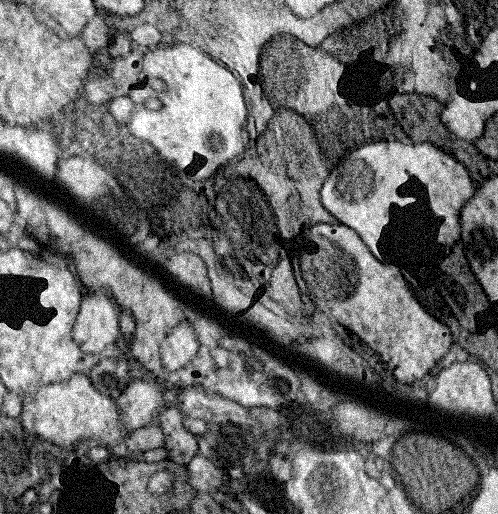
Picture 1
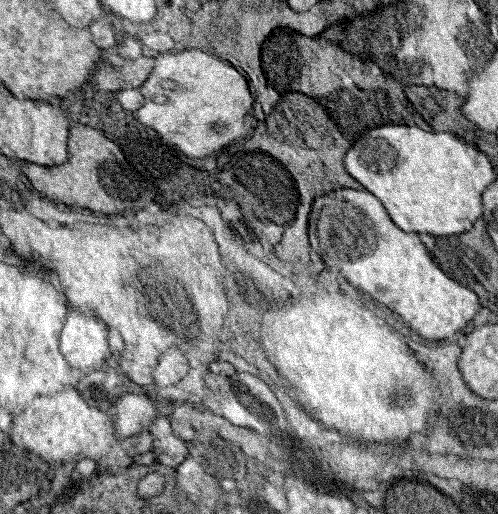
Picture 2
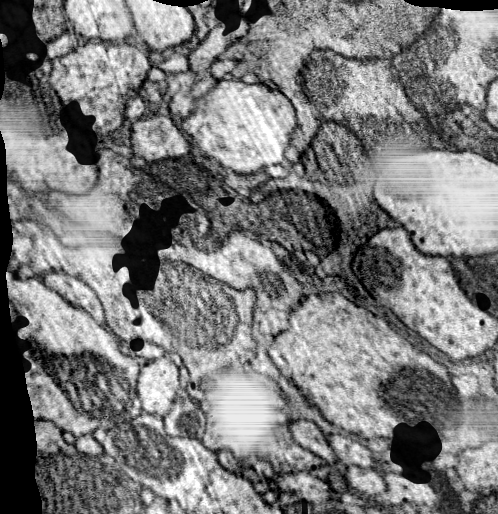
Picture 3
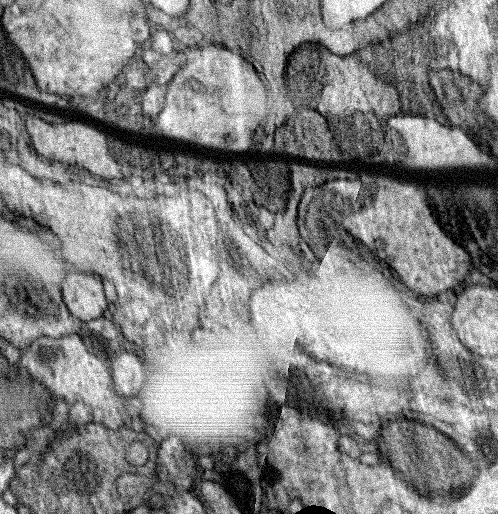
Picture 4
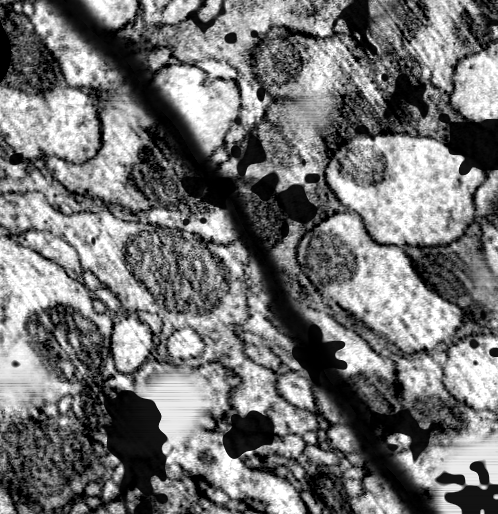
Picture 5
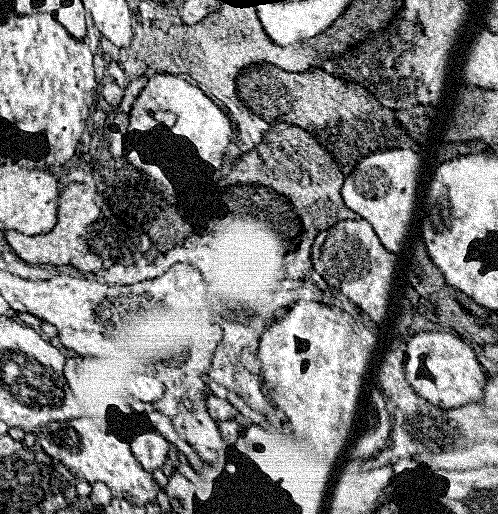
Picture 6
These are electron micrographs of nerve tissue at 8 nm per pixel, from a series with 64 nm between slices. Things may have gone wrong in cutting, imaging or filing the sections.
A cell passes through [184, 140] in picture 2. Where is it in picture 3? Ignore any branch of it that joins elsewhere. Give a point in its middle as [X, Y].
[241, 123]

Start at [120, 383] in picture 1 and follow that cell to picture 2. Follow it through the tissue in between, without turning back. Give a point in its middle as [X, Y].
[101, 388]

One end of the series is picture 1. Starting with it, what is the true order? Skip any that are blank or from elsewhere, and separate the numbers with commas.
1, 2, 4, 6, 5, 3

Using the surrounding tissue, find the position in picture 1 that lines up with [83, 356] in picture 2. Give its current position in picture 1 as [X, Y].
[96, 343]

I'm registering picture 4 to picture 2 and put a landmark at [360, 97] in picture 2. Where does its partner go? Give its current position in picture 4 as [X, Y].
[371, 122]

